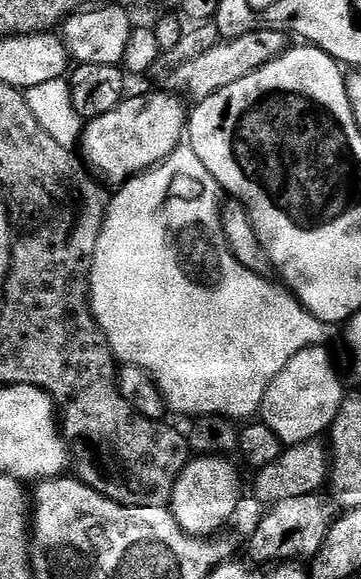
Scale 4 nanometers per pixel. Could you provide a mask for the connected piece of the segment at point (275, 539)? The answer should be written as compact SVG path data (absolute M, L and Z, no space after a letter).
M318 494L288 498L273 505L270 512L254 528L250 536L250 552L266 562L298 562L301 556L313 558L324 546L324 538L335 519L336 512L330 509L329 499L321 500Z

